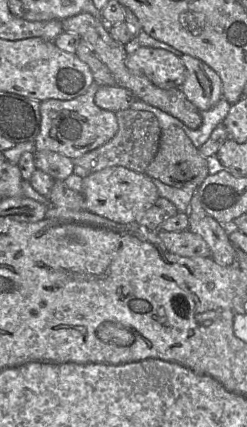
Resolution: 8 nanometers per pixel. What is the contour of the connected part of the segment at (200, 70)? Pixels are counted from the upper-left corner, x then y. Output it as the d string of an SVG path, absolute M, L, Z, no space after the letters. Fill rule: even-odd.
M182 54L179 58L186 67L186 79L180 90L199 111L211 109L223 97L219 75L190 55Z

